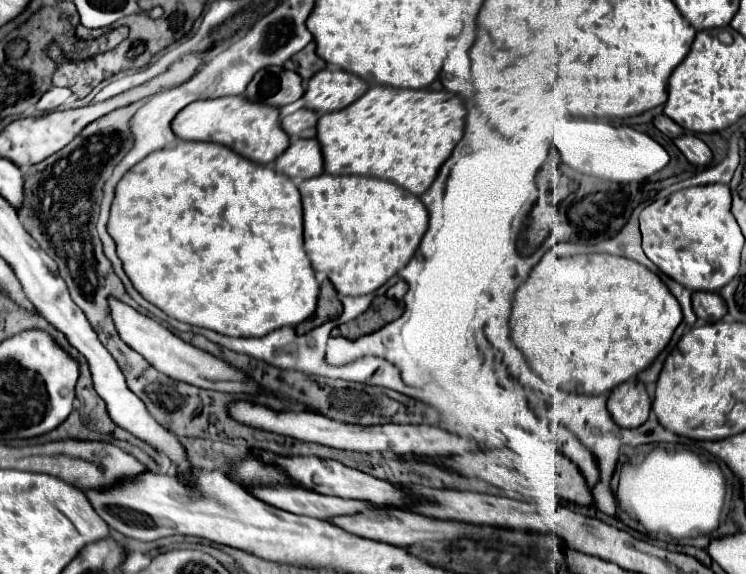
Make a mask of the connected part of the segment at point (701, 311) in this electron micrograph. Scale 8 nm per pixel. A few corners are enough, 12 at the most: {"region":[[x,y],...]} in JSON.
{"region":[[692,293],[692,309],[706,323],[728,311],[718,293]]}

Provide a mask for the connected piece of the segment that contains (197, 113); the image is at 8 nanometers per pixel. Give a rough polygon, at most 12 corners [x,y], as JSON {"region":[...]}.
{"region":[[242,97],[194,101],[184,141],[212,141],[262,165],[288,147],[278,109]]}

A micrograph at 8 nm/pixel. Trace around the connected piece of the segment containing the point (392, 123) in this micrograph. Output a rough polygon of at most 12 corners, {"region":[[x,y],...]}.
{"region":[[374,85],[320,115],[324,171],[422,195],[462,139],[454,93]]}

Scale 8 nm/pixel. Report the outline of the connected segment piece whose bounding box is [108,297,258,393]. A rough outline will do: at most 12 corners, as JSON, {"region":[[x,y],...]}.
{"region":[[110,297],[120,339],[164,375],[222,393],[256,383]]}

